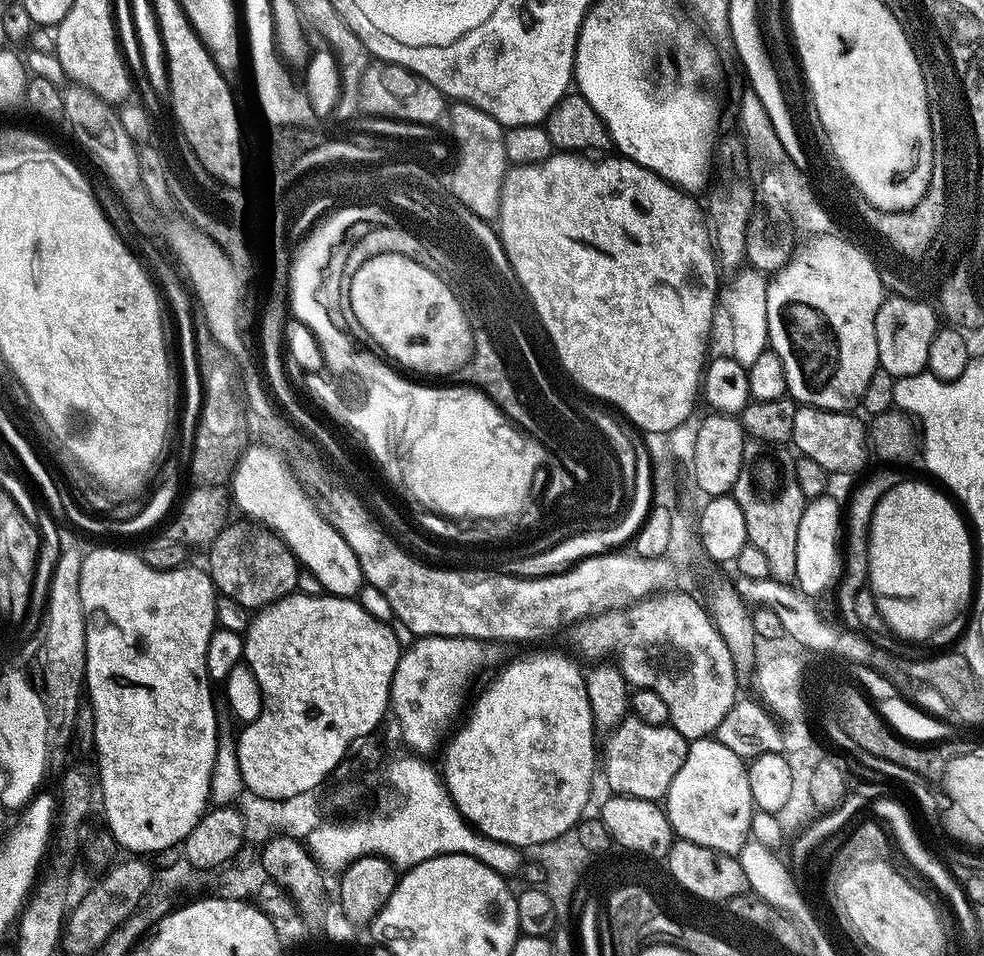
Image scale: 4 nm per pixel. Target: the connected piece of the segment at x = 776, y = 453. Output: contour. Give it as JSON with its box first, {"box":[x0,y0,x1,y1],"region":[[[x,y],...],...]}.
{"box":[730,446,806,584],"region":[[[772,446],[767,451],[764,458],[768,461],[768,472],[784,476],[784,492],[772,492],[772,488],[756,488],[756,484],[760,484],[760,472],[756,472],[752,462],[746,462],[730,494],[736,499],[738,506],[742,506],[748,543],[758,546],[758,551],[766,558],[771,579],[783,584],[792,584],[798,570],[798,522],[802,522],[806,499],[798,486],[798,479],[792,479],[792,473],[795,472],[793,453],[784,446]]]}

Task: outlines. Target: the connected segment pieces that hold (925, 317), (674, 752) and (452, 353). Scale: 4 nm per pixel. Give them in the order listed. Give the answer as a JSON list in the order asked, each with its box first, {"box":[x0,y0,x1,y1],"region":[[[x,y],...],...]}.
[{"box":[874,295,938,376],"region":[[[889,295],[876,315],[874,330],[878,338],[879,371],[897,376],[913,376],[925,371],[930,358],[930,342],[938,331],[938,317],[931,305],[904,296]]]},{"box":[602,715,689,801],"region":[[[629,715],[607,737],[608,745],[602,748],[602,776],[608,779],[608,792],[617,796],[633,796],[643,800],[663,801],[670,790],[670,782],[674,782],[674,774],[682,770],[682,762],[686,762],[689,741],[678,730],[668,724],[647,725],[635,715]]]},{"box":[346,253,468,376],"region":[[[380,253],[363,262],[352,276],[346,304],[354,310],[371,343],[389,361],[397,360],[392,362],[401,369],[413,368],[424,376],[459,373],[468,356],[468,328],[464,328],[464,316],[460,316],[461,309],[446,281],[398,253]]]}]

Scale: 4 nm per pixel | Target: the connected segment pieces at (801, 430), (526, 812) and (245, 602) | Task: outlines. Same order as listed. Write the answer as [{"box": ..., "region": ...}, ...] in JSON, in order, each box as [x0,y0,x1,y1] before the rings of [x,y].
[{"box":[791,407,870,474],"region":[[[797,407],[794,414],[791,447],[799,455],[818,462],[818,465],[822,466],[828,474],[860,471],[863,473],[864,463],[868,458],[870,459],[869,429],[865,421],[862,422],[852,415],[856,414],[851,411],[826,412],[822,408]]]},{"box":[442,652,598,850],"region":[[[536,652],[533,656],[524,656],[521,660],[516,660],[513,664],[508,664],[492,680],[492,685],[481,694],[471,705],[466,719],[459,725],[451,740],[447,743],[448,754],[444,758],[444,768],[442,767],[442,779],[448,796],[452,800],[465,820],[483,836],[494,838],[498,842],[506,842],[510,846],[525,850],[530,844],[537,844],[539,840],[548,839],[557,833],[562,833],[565,829],[575,828],[585,815],[592,796],[592,779],[598,776],[598,744],[596,748],[596,723],[592,721],[592,711],[590,710],[590,698],[586,698],[585,673],[580,672],[580,668],[568,656],[563,656],[560,652]]]},{"box":[206,522,298,610],"region":[[[260,522],[229,523],[207,549],[206,571],[217,593],[229,596],[244,609],[259,610],[296,591],[298,561],[288,544]]]}]

